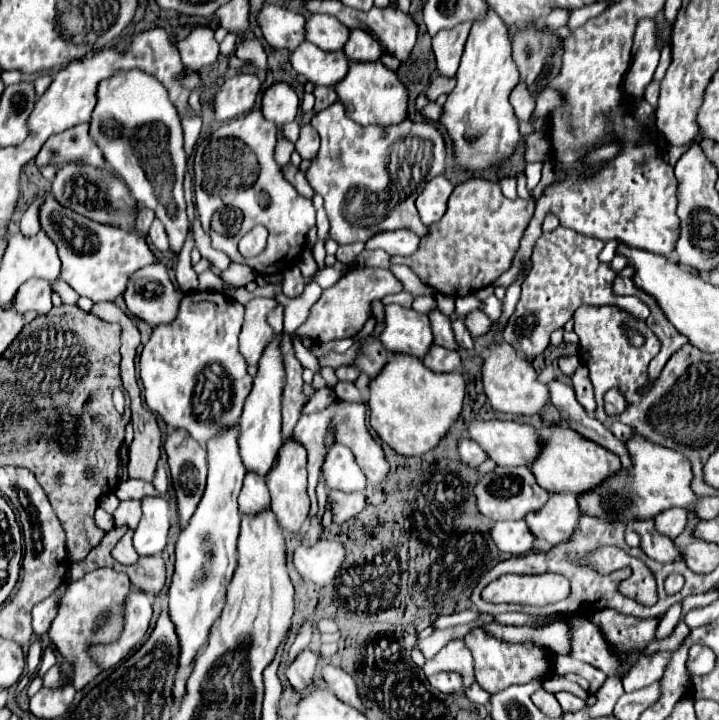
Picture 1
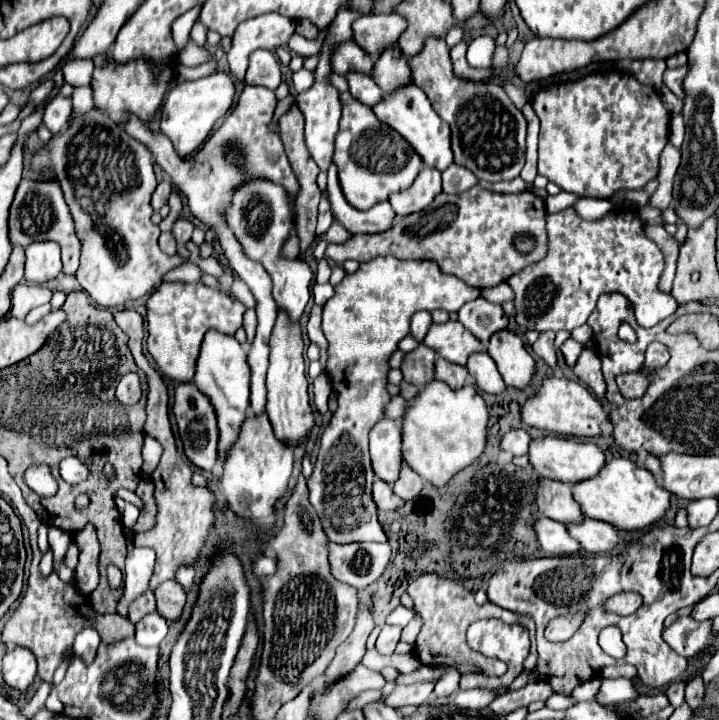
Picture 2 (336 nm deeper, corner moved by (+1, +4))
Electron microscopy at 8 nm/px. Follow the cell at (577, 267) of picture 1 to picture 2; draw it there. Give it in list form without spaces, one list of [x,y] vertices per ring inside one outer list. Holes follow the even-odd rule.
[[[572,207],[548,215],[548,253],[542,261],[528,265],[526,269],[518,271],[512,275],[506,283],[514,291],[514,319],[516,325],[530,331],[536,329],[538,333],[544,331],[572,331],[578,325],[584,325],[588,315],[594,311],[596,301],[602,293],[622,293],[626,295],[634,307],[636,307],[636,317],[642,321],[642,327],[652,327],[660,323],[662,319],[670,317],[672,311],[676,311],[678,303],[674,301],[672,295],[666,295],[658,289],[658,279],[664,269],[664,255],[652,243],[642,229],[642,221],[638,219],[638,213],[634,211],[616,211],[600,221],[584,221],[576,215]]]

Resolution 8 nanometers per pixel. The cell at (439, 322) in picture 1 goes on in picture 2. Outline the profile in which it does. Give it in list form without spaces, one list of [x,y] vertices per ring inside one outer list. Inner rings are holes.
[[[488,353],[470,355],[466,367],[470,375],[476,379],[476,385],[486,393],[500,393],[504,389],[504,381],[496,369],[496,363]]]

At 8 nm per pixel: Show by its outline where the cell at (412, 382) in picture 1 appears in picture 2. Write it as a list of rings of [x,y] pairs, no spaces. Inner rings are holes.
[[[434,379],[408,401],[402,421],[402,455],[404,461],[434,487],[442,487],[452,475],[474,463],[486,443],[488,411],[476,387],[466,383],[462,389],[450,389]]]

